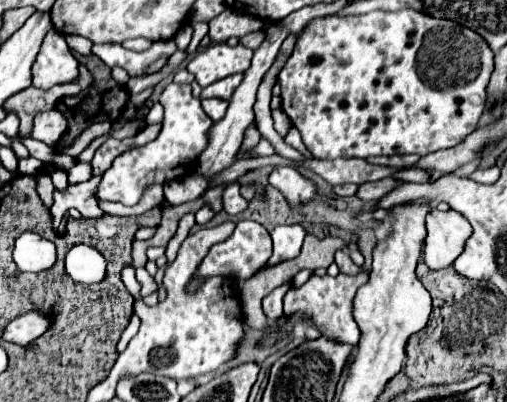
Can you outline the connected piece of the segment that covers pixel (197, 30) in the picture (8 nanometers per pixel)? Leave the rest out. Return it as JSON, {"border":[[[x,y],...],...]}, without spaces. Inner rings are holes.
{"border":[[[197,21],[197,23],[191,23],[191,27],[193,27],[193,39],[191,39],[189,47],[187,47],[187,53],[193,53],[193,51],[197,49],[199,41],[203,39],[203,35],[207,35],[207,23],[205,23],[205,21]]]}

